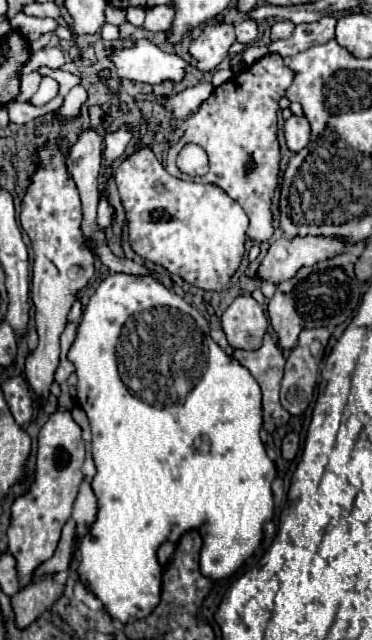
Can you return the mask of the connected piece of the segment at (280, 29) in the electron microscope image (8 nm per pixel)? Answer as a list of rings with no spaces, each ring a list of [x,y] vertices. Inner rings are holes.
[[[279,21],[271,27],[271,41],[277,41],[277,39],[289,39],[291,37],[291,31],[295,29],[295,25],[291,21]]]

